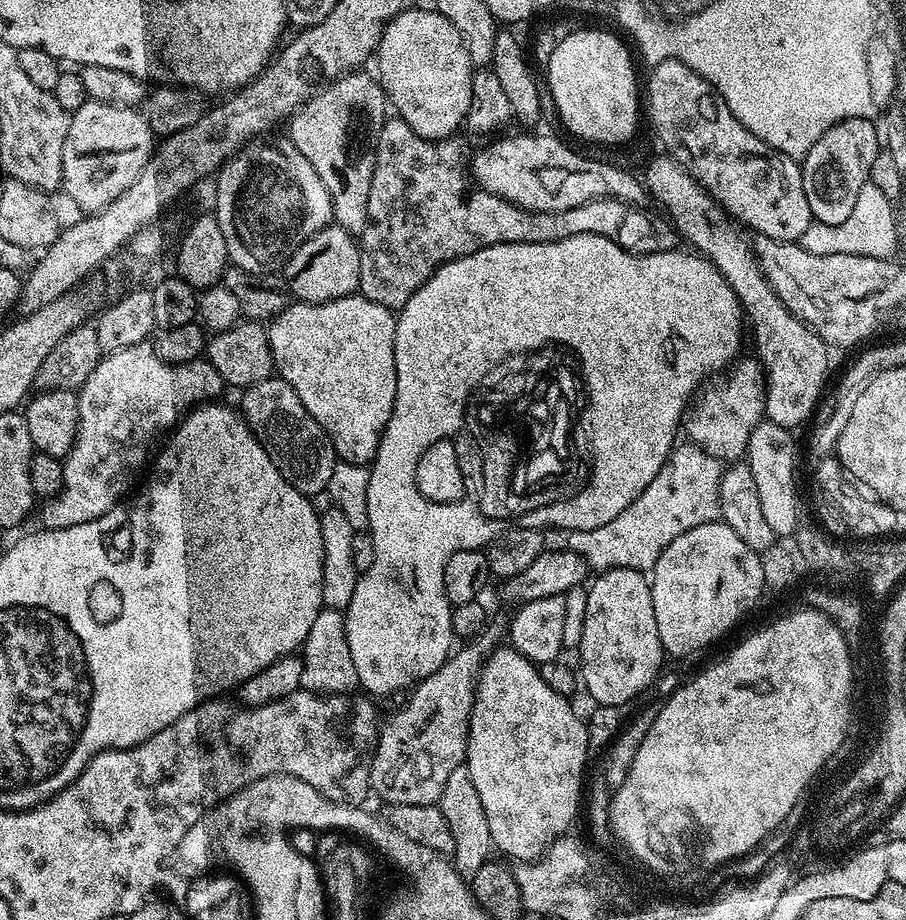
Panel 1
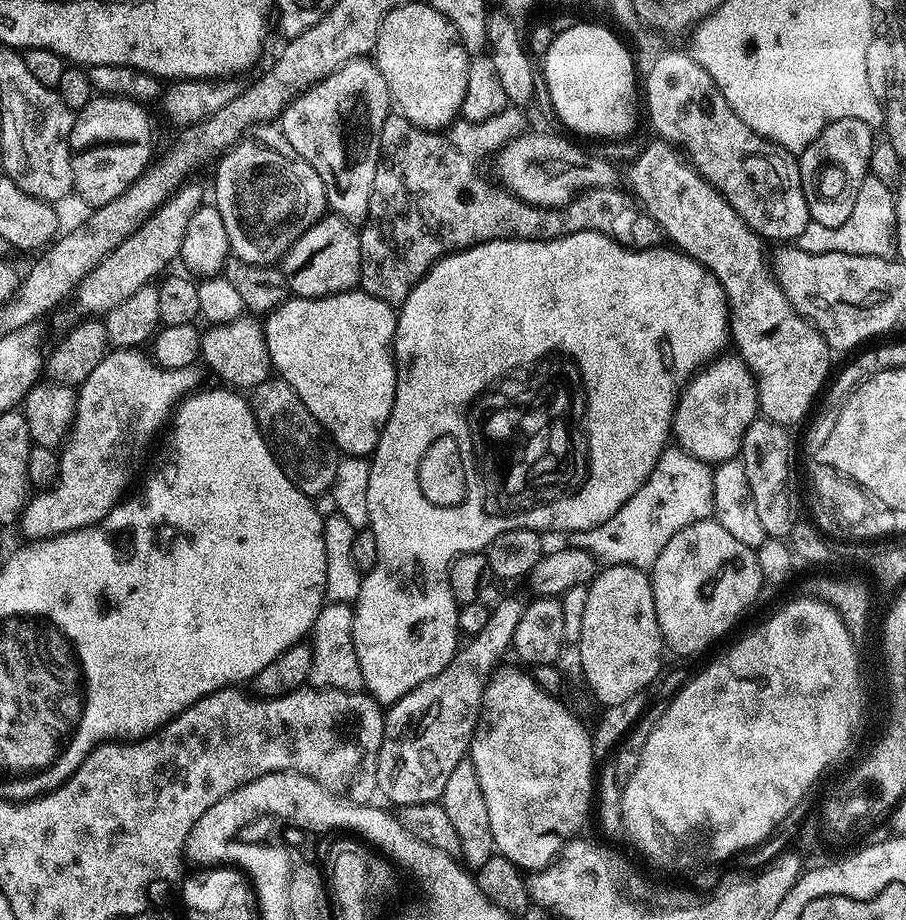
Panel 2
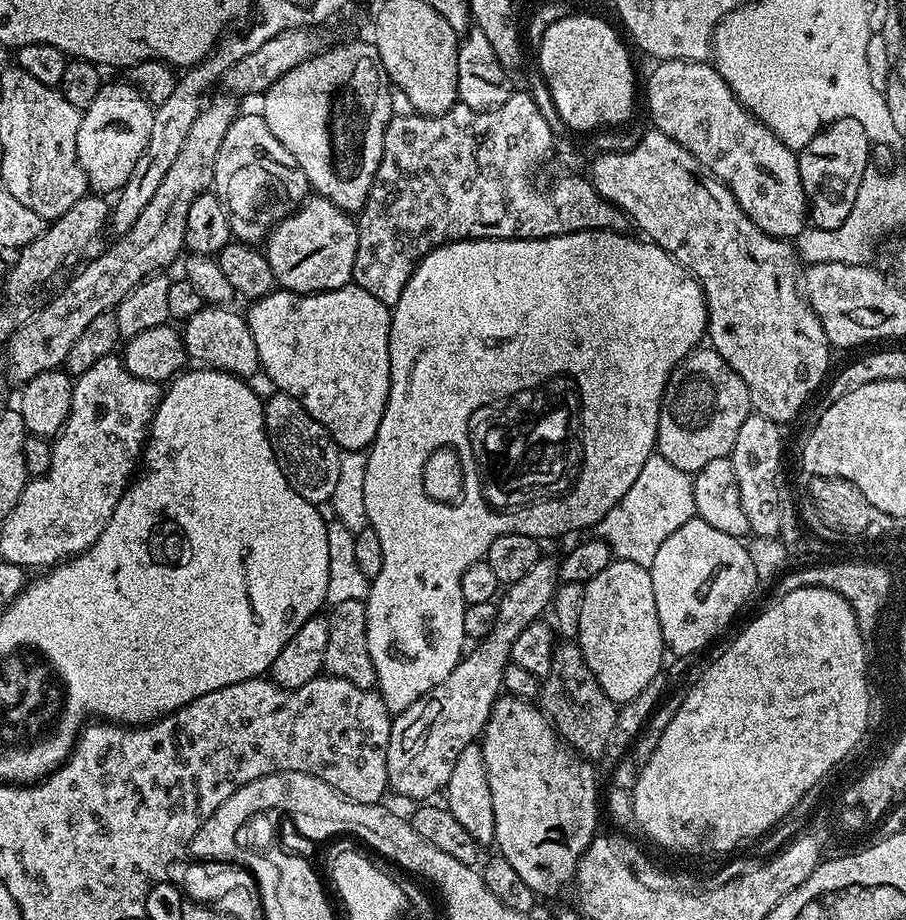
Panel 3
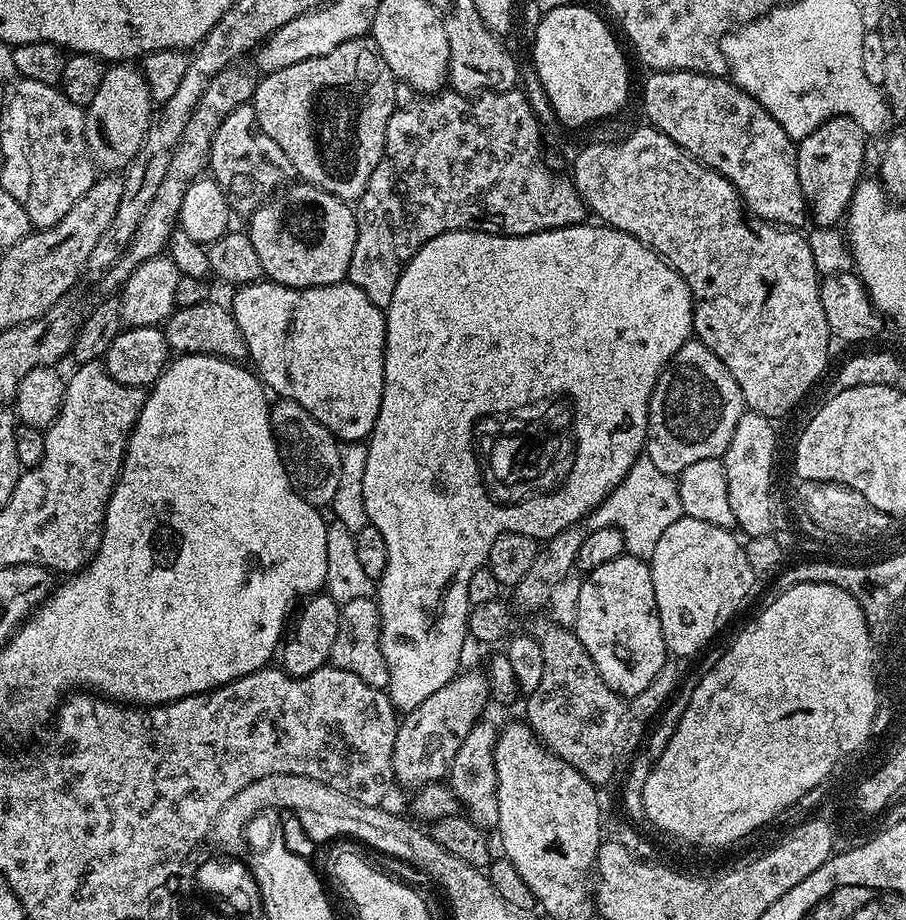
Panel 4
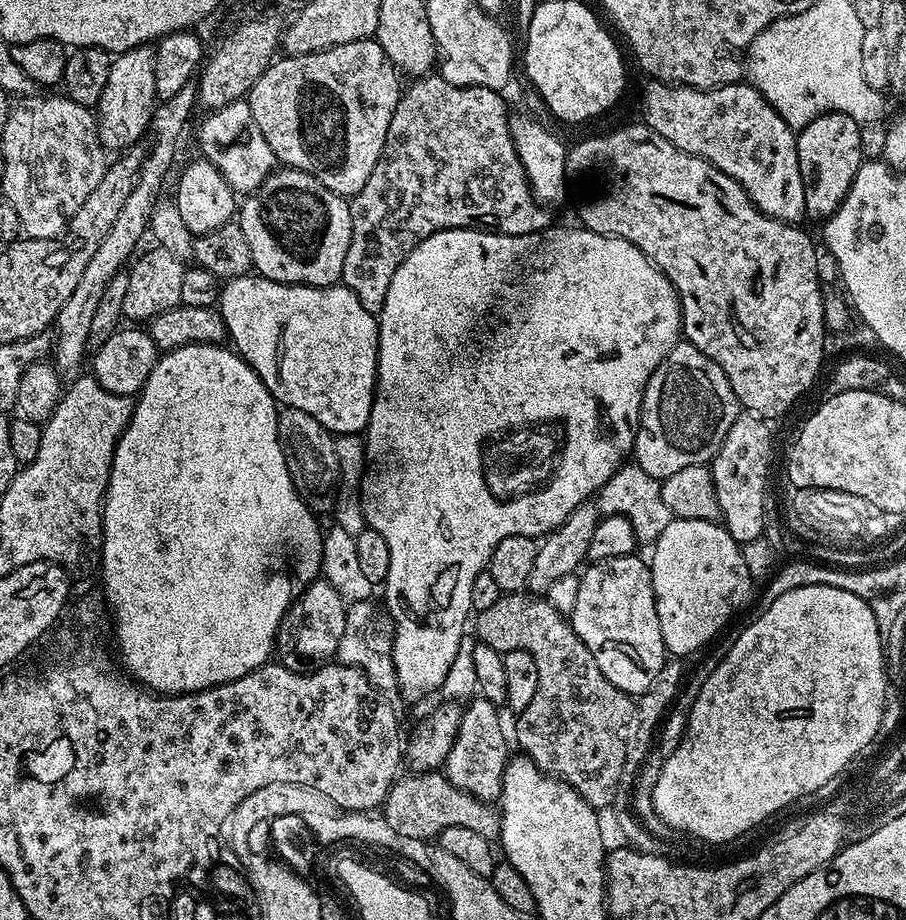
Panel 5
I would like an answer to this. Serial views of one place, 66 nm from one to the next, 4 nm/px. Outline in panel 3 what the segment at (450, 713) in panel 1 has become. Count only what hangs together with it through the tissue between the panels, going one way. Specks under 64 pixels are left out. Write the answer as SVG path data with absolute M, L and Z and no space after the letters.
M541 555L534 566L518 582L507 585L499 593L496 605L496 624L486 634L484 640L479 641L468 653L463 653L462 658L457 659L454 670L446 674L438 682L438 686L429 688L418 702L408 704L406 710L395 713L392 729L390 730L390 746L386 750L386 778L388 787L394 793L405 796L408 800L424 802L439 793L448 784L451 772L454 770L454 762L458 762L458 754L466 750L468 744L473 743L483 733L486 722L490 718L493 706L504 688L504 668L510 662L514 638L530 626L530 622L541 619L549 611L552 599L556 597L556 589L560 580L560 566L557 557Z

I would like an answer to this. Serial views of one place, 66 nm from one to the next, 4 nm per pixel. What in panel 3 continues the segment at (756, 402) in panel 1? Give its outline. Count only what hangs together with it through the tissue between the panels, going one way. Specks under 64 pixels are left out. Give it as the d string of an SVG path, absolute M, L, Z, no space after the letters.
M697 346L689 356L680 360L679 366L672 371L672 379L664 391L656 413L656 452L678 470L689 474L698 473L706 466L706 462L714 462L714 458L731 457L734 442L738 442L738 430L742 430L742 422L746 422L746 418L753 415L753 412L750 390L746 390L746 382L742 382L740 375L713 348Z

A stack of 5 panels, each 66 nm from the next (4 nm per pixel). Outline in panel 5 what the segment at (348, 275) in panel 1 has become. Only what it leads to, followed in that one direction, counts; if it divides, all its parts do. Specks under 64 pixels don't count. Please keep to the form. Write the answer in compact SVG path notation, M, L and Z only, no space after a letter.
M284 166L270 173L260 188L243 197L238 208L238 223L250 246L253 269L266 279L279 284L306 284L310 288L326 288L340 280L352 237L349 201L334 190L322 186L322 182L301 168Z

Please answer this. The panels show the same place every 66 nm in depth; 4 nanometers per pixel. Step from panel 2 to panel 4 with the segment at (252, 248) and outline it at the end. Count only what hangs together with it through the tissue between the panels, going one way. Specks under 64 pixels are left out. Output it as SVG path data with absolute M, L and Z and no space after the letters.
M251 103L239 104L218 126L210 146L208 163L214 179L228 195L231 211L245 214L255 212L266 198L281 187L280 179L284 176L283 168L286 168L282 146L278 146L274 138L270 138L256 125L256 112Z

